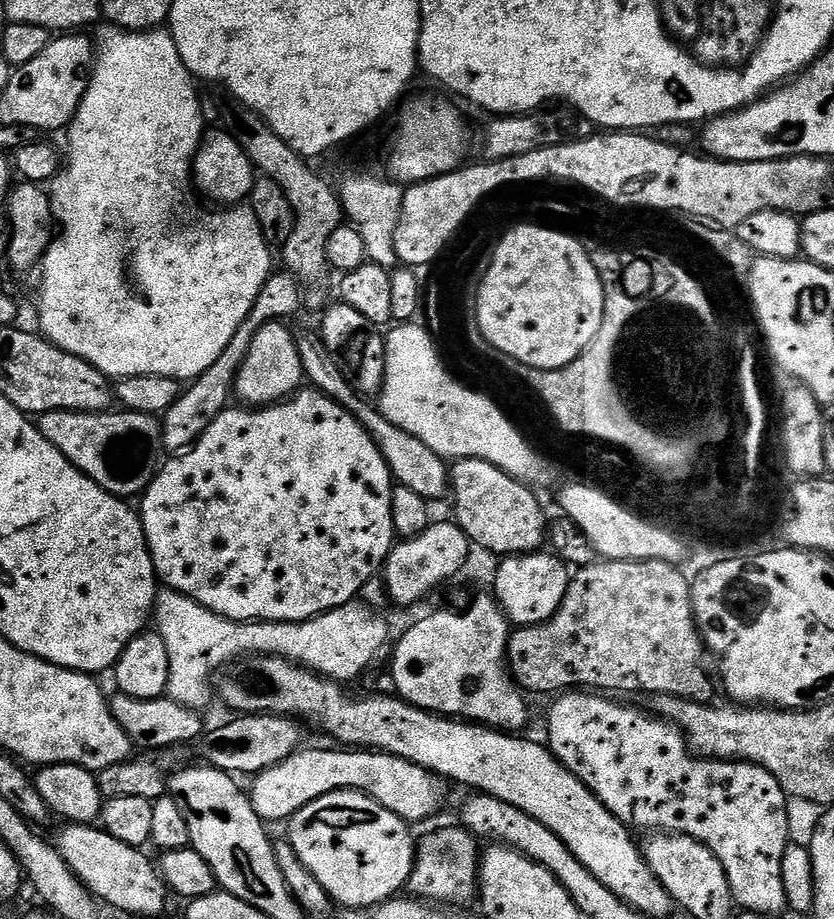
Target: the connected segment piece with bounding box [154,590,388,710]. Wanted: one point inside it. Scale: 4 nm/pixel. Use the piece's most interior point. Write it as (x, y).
(341, 644)

